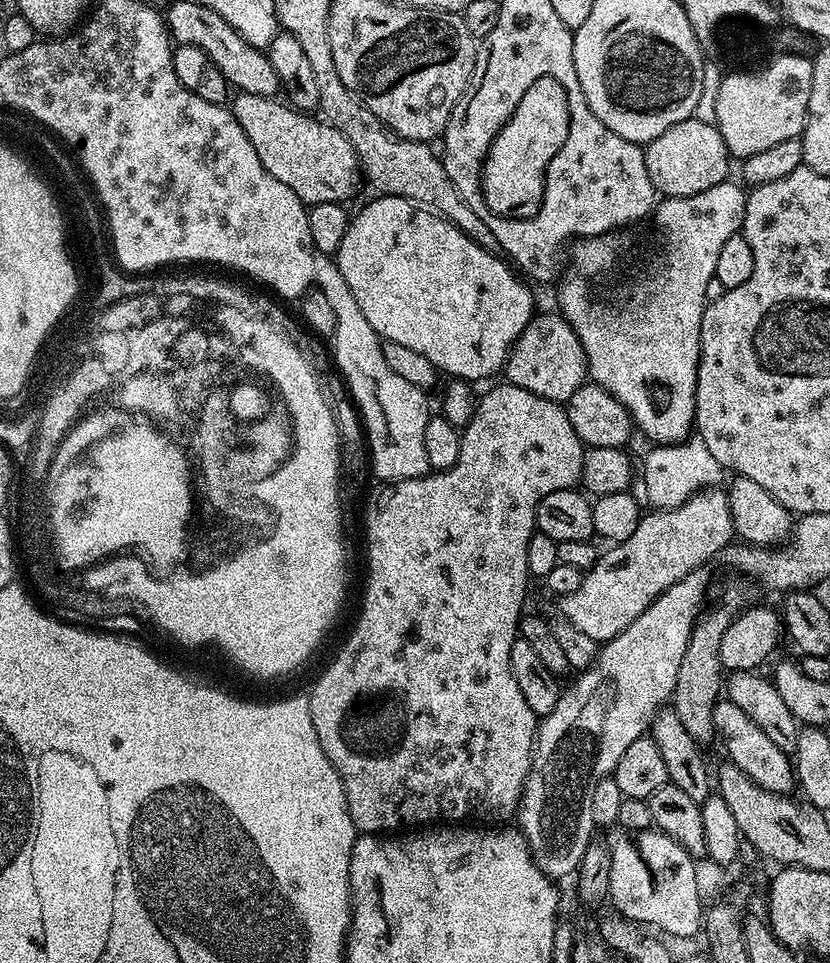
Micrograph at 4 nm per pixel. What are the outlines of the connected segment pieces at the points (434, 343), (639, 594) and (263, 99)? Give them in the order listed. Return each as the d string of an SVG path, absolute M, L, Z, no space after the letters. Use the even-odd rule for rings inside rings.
M377 195L375 199L370 201L357 216L355 213L349 219L346 238L342 238L342 246L338 246L338 250L334 253L338 270L342 274L342 278L346 278L346 286L350 286L350 294L354 294L354 302L358 302L362 314L366 314L366 322L370 322L370 326L374 326L374 330L380 335L381 341L398 342L398 346L418 350L418 354L430 358L430 362L434 362L436 369L443 375L445 372L448 378L455 378L457 381L474 382L474 380L484 380L487 376L494 375L495 372L499 373L503 369L512 345L516 343L517 338L534 317L532 292L527 288L529 285L495 251L489 250L476 240L472 240L458 225L452 224L444 219L443 216L438 216L435 212L419 204L414 204L406 198Z
M723 487L701 488L695 496L682 502L680 506L674 506L673 509L657 508L649 513L649 516L648 513L641 515L638 530L634 530L634 534L630 534L626 542L611 545L607 549L609 552L601 551L594 566L584 573L582 586L578 586L578 590L562 598L563 619L578 626L578 630L584 631L597 642L612 640L618 634L622 634L622 630L626 630L626 626L630 626L630 622L634 622L638 614L645 612L666 589L674 586L674 582L686 578L686 574L690 574L696 568L705 567L711 556L719 557L724 549L733 543L730 502Z
M245 92L235 98L230 110L246 138L250 138L250 146L254 146L258 158L262 158L262 166L266 166L278 182L290 186L305 205L311 206L322 200L348 202L355 194L356 187L362 184L360 163L354 146L346 142L338 129L319 119L312 120L316 118L296 111L280 98Z

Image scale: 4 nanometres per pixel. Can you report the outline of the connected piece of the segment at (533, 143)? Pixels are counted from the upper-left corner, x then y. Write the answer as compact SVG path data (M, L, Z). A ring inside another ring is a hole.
M538 78L523 94L506 126L495 136L484 160L483 198L492 212L504 217L530 217L544 200L549 162L565 145L570 126L569 98L556 78Z

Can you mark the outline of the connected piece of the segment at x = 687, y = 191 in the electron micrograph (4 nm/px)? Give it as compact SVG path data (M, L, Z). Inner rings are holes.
M695 118L678 122L670 126L670 130L658 134L658 138L644 148L644 161L650 182L664 198L702 194L702 190L710 190L710 186L718 186L730 176L730 157L722 134L715 124Z

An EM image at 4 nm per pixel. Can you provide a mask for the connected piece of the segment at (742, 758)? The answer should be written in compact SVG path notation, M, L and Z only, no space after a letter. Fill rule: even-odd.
M717 699L712 710L712 721L716 731L715 739L718 744L720 740L721 746L728 751L727 759L734 766L738 766L738 770L742 770L742 774L746 774L758 786L762 786L762 790L781 794L788 794L793 791L794 769L789 753L783 752L778 746L774 746L774 742L770 742L766 730L762 730L754 722L750 722L750 718L746 718L745 712L738 706L734 706L732 700Z

